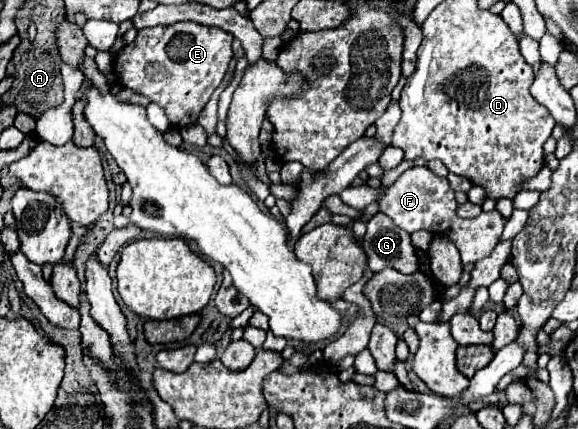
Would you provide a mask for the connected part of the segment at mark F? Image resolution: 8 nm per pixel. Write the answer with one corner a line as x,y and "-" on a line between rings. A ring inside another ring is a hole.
416,165
406,169
390,187
382,189
374,189
370,185
358,185
358,187
346,187
340,193
342,201
358,211
362,211
364,207
368,207
370,203
378,203
382,207
382,213
386,213
400,229
414,233
414,231
430,231
432,235
446,235
460,251
462,255
462,263
478,263
480,259
484,259
486,255
490,255
490,251
498,245
500,237
502,237
502,229
506,225
506,219
496,211
482,211
478,217
474,219
462,219
456,215
458,203
454,199
454,189
450,187
446,177
438,177
436,173
432,173
428,167
424,165

